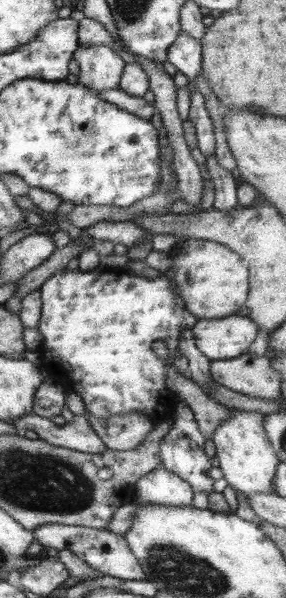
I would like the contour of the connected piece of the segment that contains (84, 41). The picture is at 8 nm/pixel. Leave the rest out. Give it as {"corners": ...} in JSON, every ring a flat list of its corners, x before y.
{"corners":[[85,17,78,23,78,40,80,47,93,47,94,45,104,45,110,47,113,51,116,51,117,55,127,64,136,63,135,56,125,51,124,48,112,40,112,34,110,30,104,28,104,24]]}

